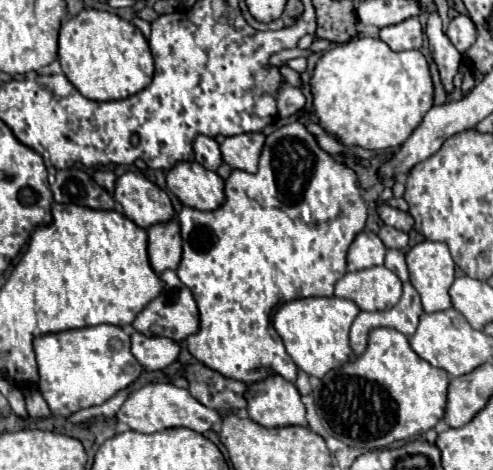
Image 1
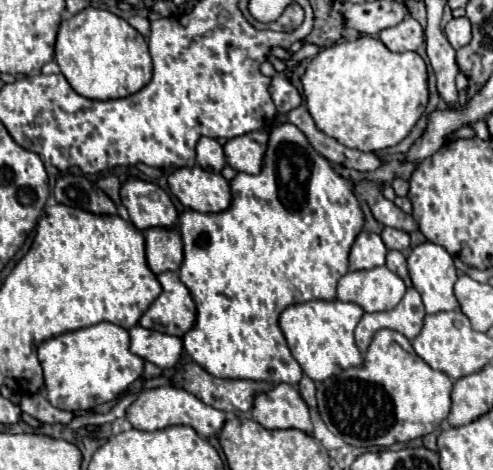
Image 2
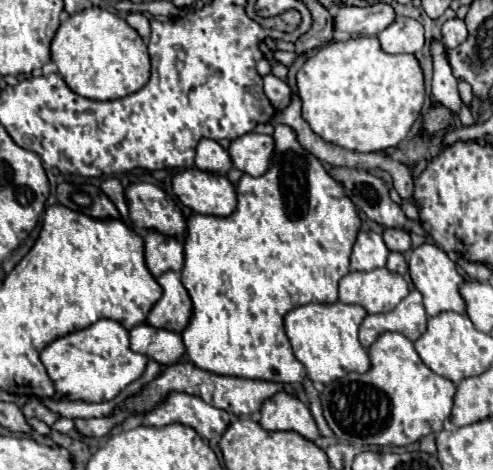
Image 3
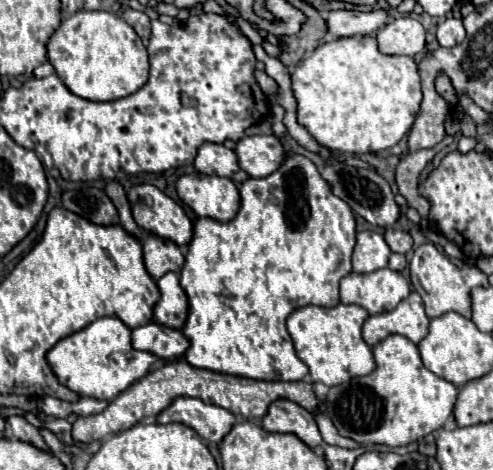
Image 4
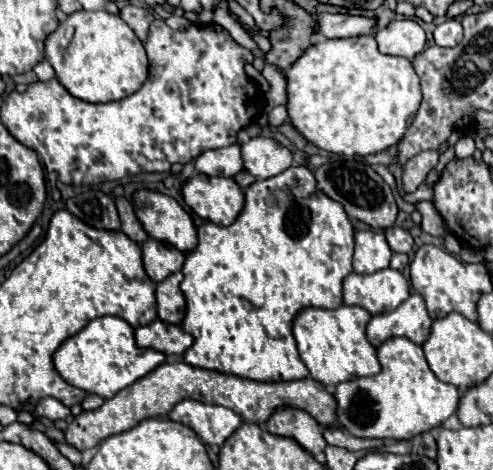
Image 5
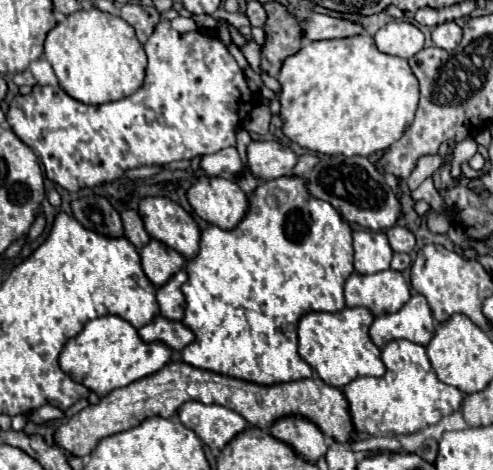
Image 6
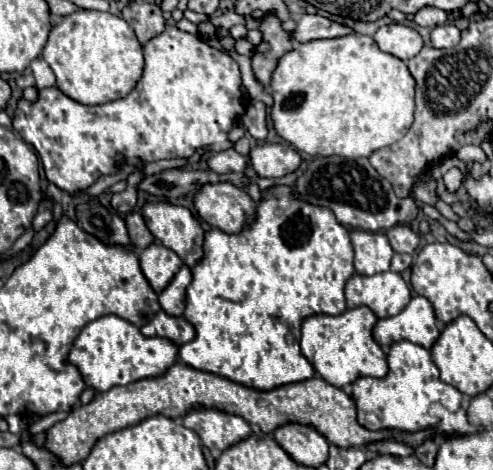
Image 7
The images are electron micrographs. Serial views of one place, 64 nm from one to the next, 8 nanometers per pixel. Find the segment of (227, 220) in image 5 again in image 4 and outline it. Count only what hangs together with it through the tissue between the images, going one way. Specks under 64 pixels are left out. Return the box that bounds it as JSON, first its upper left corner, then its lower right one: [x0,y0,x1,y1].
[176,172,240,222]

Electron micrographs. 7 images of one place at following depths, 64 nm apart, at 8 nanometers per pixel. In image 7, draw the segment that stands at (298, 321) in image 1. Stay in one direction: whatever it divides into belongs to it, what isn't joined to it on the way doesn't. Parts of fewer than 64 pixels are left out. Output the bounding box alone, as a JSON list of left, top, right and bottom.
[302,306,388,388]

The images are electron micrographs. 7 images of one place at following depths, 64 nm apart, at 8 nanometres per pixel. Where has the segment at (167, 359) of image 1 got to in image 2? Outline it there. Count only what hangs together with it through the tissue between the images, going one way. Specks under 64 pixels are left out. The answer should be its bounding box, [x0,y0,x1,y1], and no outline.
[130,326,182,368]

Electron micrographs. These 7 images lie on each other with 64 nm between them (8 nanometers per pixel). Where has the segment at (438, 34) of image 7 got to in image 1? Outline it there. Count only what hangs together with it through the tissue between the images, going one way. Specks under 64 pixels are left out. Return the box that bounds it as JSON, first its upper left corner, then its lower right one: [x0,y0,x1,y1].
[446,14,476,52]

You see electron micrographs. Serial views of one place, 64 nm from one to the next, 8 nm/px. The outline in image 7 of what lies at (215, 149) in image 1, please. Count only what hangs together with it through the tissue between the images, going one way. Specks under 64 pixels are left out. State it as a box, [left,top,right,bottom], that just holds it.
[208,148,250,174]

